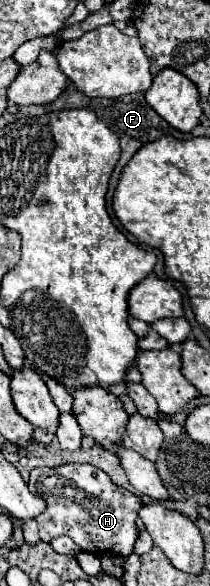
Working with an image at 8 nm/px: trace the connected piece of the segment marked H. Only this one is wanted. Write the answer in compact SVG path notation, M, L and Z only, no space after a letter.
M91 464L33 468L29 490L41 496L47 504L45 512L35 518L39 524L39 538L43 542L51 542L51 538L55 536L69 536L85 552L119 556L131 554L137 540L135 520L141 508L141 498L113 484L103 470Z

